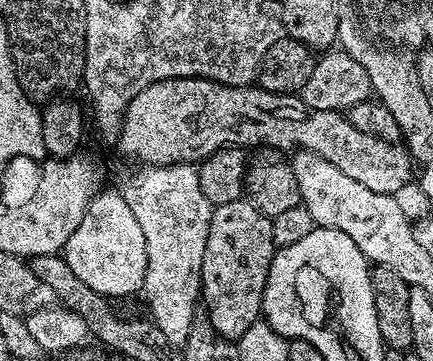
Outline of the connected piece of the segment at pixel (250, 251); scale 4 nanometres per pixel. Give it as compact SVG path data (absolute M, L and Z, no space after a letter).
M243 199L214 206L208 241L204 243L200 305L205 320L216 327L221 337L242 337L263 316L262 300L275 252L272 220L252 207L250 201Z

